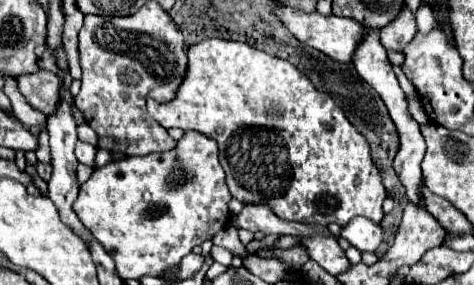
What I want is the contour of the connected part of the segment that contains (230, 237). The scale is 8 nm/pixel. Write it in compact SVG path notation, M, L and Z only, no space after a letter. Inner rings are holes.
M229 225L223 230L219 231L213 237L212 241L214 245L224 247L230 252L235 252L235 254L239 254L239 252L247 254L245 246L241 243L239 239L237 229L232 225Z

